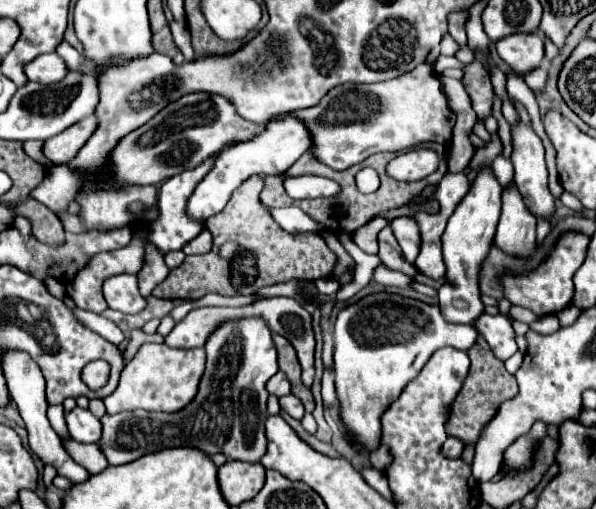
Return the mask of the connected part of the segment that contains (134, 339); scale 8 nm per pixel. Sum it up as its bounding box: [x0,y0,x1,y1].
[125,330,165,362]

